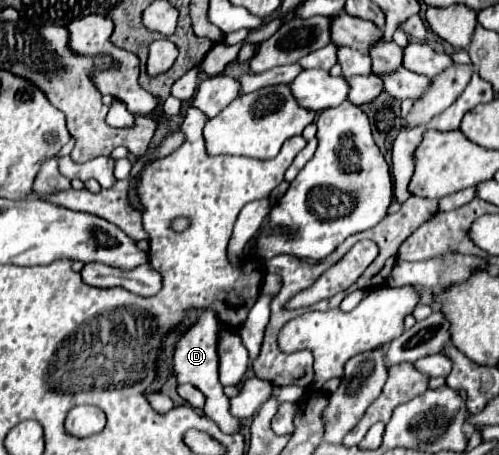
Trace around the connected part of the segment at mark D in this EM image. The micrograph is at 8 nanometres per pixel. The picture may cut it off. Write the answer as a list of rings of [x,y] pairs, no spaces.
[[[211,308],[201,312],[201,316],[185,330],[185,334],[181,334],[179,342],[175,344],[173,370],[175,370],[175,378],[179,384],[185,384],[185,382],[193,384],[205,394],[207,398],[205,414],[213,422],[217,422],[217,426],[225,434],[233,434],[239,430],[239,420],[229,414],[229,398],[223,394],[223,386],[219,384],[219,378],[217,378],[217,316],[213,320]]]

